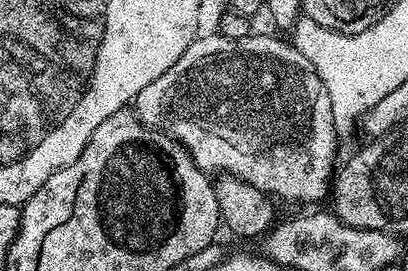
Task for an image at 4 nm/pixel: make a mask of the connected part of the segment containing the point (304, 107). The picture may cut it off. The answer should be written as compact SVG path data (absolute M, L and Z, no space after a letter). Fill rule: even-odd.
M218 34L200 35L189 46L189 50L185 50L185 54L181 54L181 58L177 58L177 62L173 62L173 66L169 66L169 70L165 70L165 74L161 74L161 78L157 78L157 82L149 82L149 86L145 86L145 90L141 90L141 94L136 96L133 101L133 111L138 116L139 123L144 126L154 129L153 127L159 128L163 124L164 129L159 129L162 129L170 139L183 145L186 152L193 158L195 165L206 174L226 173L257 190L266 192L268 197L280 196L283 200L296 200L299 204L311 204L307 206L315 206L318 205L315 204L318 200L326 201L328 199L333 183L333 169L337 164L337 159L335 160L337 114L331 109L331 99L329 90L325 90L325 82L321 82L317 70L309 62L309 58L305 58L305 54L301 54L301 50L297 50L294 43L287 41L286 44L285 41L278 40L275 36L258 36L258 34L252 34L246 40L234 40Z

